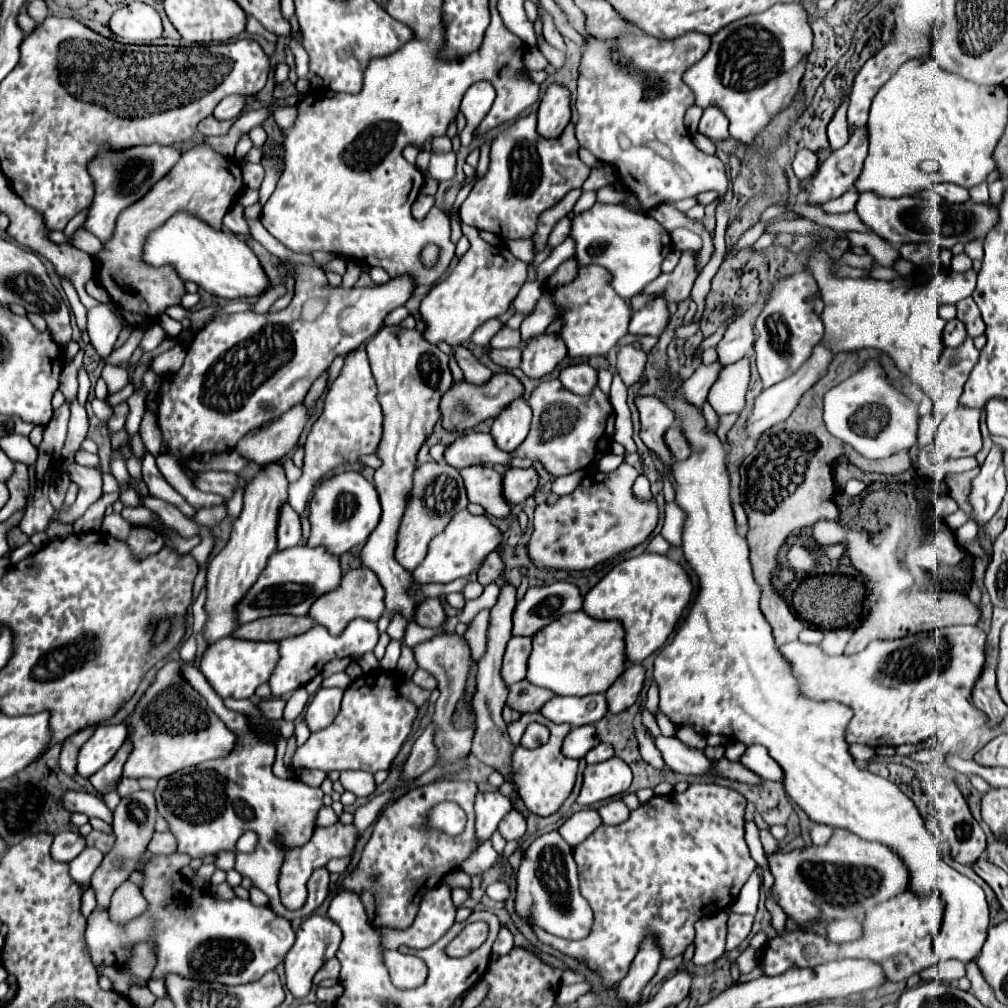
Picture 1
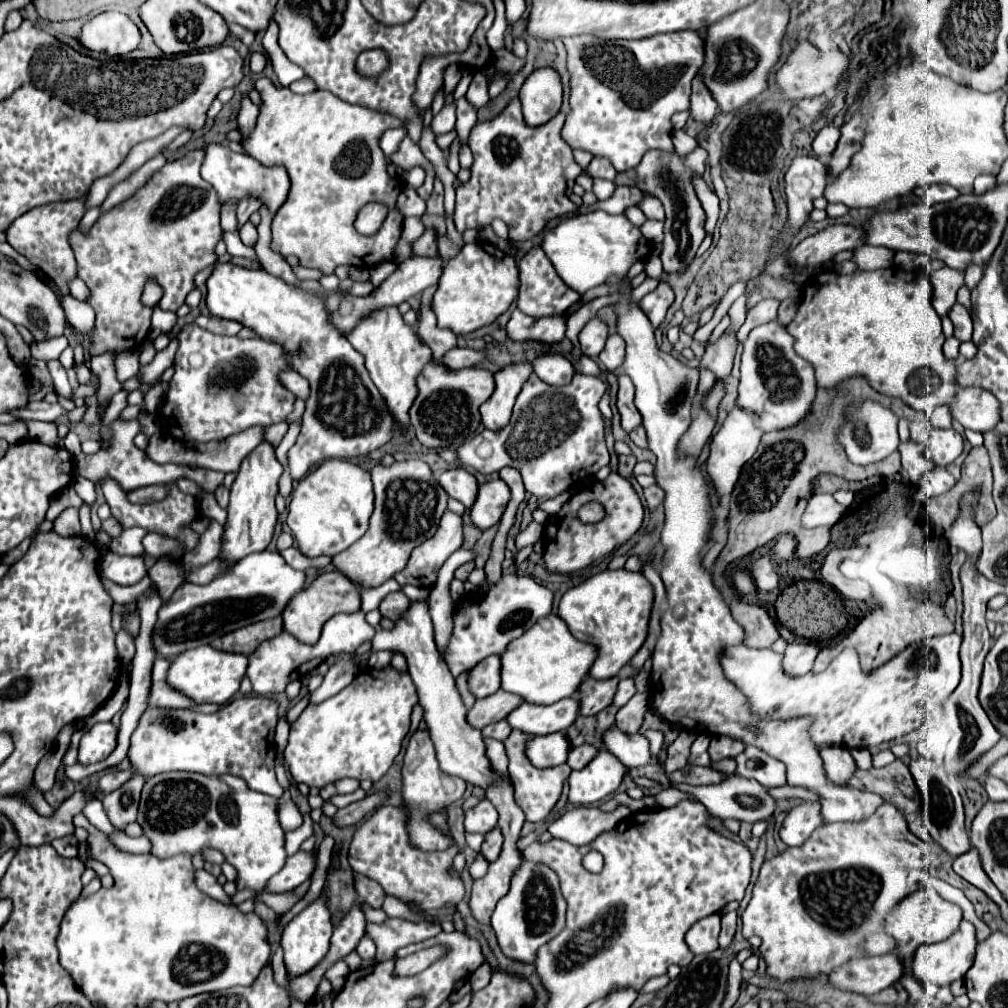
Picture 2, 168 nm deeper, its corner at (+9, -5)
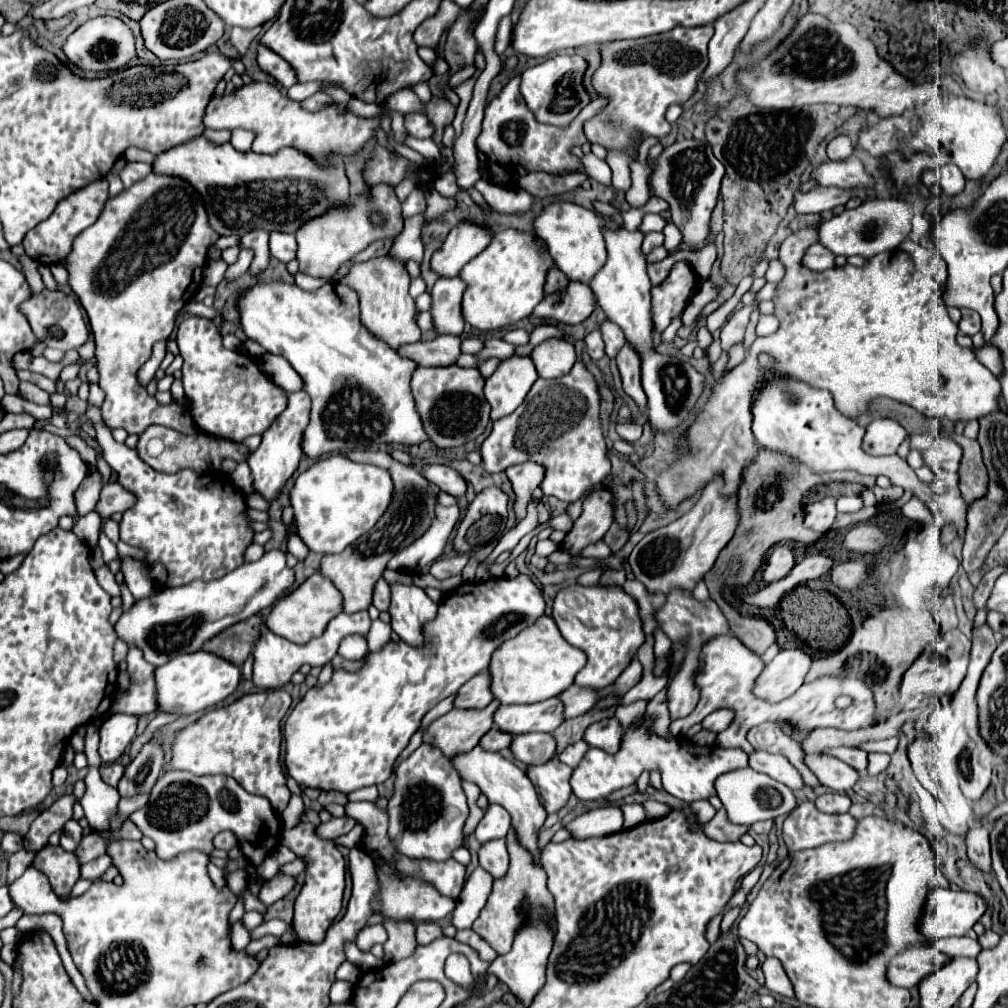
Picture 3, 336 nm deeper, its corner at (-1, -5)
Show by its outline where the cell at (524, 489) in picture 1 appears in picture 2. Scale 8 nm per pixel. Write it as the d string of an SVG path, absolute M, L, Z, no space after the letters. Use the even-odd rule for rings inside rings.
M489 480L479 486L477 500L471 506L471 520L473 524L485 532L487 528L495 526L503 516L503 510L509 502L509 490L503 480Z

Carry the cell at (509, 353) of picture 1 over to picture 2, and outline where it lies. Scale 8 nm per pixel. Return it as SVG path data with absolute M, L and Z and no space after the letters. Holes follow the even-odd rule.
M459 348L457 350L449 350L445 356L443 356L443 366L451 368L451 370L461 370L461 368L471 368L475 366L477 362L481 362L485 356L477 350L471 350L471 348Z

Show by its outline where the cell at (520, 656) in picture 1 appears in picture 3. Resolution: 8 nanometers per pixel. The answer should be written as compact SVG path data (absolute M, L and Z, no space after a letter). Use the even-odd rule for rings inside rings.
M489 670L477 674L477 678L471 678L469 682L465 682L465 686L461 686L455 698L455 706L457 708L485 708L493 700L493 692L489 684L491 684Z

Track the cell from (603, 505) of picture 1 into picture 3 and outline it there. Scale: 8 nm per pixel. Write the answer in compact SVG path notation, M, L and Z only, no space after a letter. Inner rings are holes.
M601 488L593 492L583 502L581 516L573 522L573 528L567 532L561 552L571 556L579 556L583 548L603 540L607 530L615 520L615 496L609 488Z

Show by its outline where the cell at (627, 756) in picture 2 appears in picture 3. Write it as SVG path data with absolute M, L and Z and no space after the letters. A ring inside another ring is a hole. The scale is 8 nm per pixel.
M605 718L601 722L595 722L585 732L585 740L593 748L601 748L607 754L617 754L621 750L621 742L625 736L625 728L617 718Z

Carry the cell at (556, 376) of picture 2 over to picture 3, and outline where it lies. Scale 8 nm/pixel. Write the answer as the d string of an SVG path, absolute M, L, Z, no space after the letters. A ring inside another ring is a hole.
M551 338L551 340L541 342L531 352L531 360L535 362L541 378L561 378L571 372L577 360L577 354L569 340Z

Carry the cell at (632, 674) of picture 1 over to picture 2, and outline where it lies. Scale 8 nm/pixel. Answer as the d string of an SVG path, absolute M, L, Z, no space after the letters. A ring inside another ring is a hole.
M587 676L577 690L579 692L579 714L593 716L599 710L607 708L613 702L617 682L619 682L619 676L609 678L609 680L595 680Z

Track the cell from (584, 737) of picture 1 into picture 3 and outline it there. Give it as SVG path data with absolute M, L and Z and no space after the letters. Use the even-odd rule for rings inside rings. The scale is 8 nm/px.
M519 734L509 748L525 764L545 764L555 756L557 744L551 734Z

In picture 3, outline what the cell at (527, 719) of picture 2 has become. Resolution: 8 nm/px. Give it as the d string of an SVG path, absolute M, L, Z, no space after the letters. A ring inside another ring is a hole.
M559 698L529 706L501 706L495 714L495 726L513 736L527 732L555 732L565 722L565 706Z

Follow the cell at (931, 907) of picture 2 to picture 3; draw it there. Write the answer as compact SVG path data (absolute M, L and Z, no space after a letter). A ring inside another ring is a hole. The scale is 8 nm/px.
M933 888L919 918L919 932L933 940L939 940L943 936L965 936L973 928L973 924L981 918L983 912L985 912L985 900L973 892Z

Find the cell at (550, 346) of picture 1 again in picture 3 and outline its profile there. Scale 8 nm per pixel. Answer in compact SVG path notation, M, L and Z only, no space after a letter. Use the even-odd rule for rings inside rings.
M569 282L565 294L543 298L531 316L539 320L557 320L563 324L581 324L591 316L595 306L597 300L589 284Z

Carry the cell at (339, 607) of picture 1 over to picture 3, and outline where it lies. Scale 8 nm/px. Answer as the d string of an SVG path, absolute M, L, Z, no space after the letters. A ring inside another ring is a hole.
M313 574L299 588L295 588L291 594L281 598L273 606L271 614L267 616L267 628L273 634L287 638L295 644L307 644L309 640L319 638L325 632L329 620L333 620L341 612L343 612L343 594L335 588L335 584L329 578L325 578L323 574Z

